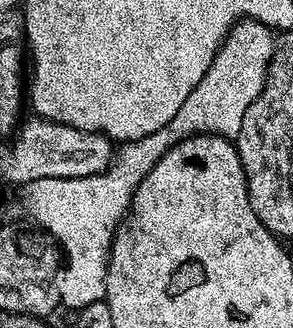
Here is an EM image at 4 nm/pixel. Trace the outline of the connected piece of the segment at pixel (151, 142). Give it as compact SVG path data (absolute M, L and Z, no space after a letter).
M252 18L237 22L224 38L220 51L214 56L206 76L198 80L198 88L194 88L194 92L186 96L186 101L182 104L182 108L178 108L170 124L158 128L158 132L150 132L150 136L142 136L142 140L123 143L113 157L112 163L94 176L34 180L23 187L25 212L64 249L64 267L59 267L56 280L56 292L60 296L60 306L64 310L66 308L72 310L71 312L78 312L90 304L104 301L112 236L116 233L116 227L120 225L124 215L128 213L138 184L146 180L146 172L150 172L150 168L158 164L161 156L182 140L193 138L195 134L216 134L219 138L229 140L234 140L238 136L242 128L242 120L246 117L246 108L250 108L250 104L254 104L262 92L277 41L274 31L269 26L263 26L261 22L255 22Z

